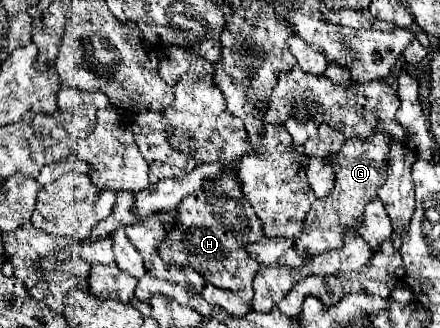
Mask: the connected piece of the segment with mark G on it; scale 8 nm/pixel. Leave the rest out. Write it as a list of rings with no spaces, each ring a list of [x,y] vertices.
[[[377,130],[369,136],[369,140],[347,140],[343,148],[329,158],[333,170],[335,170],[335,188],[325,200],[317,200],[317,204],[311,206],[311,222],[305,224],[303,236],[295,242],[295,248],[315,256],[329,250],[339,250],[345,242],[345,236],[357,236],[359,224],[363,222],[363,210],[371,202],[371,198],[377,196],[379,186],[385,178],[385,168],[391,152],[391,140],[393,136]]]

